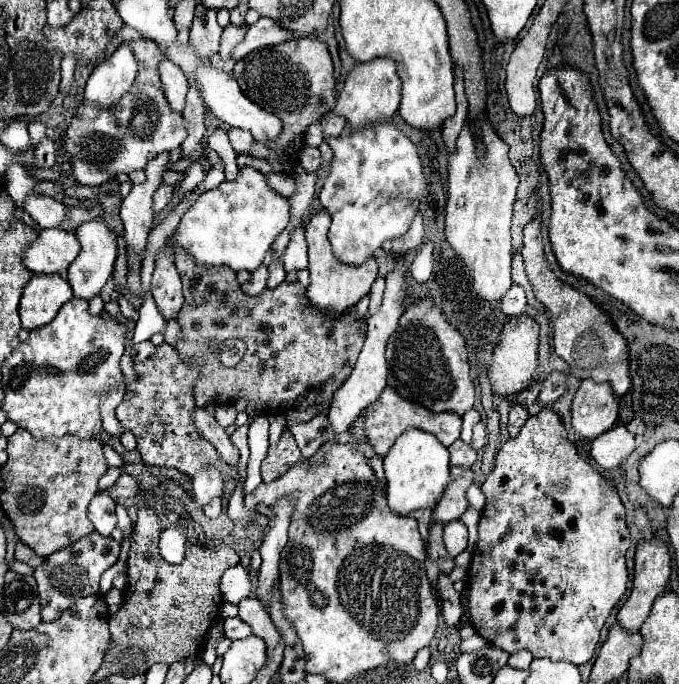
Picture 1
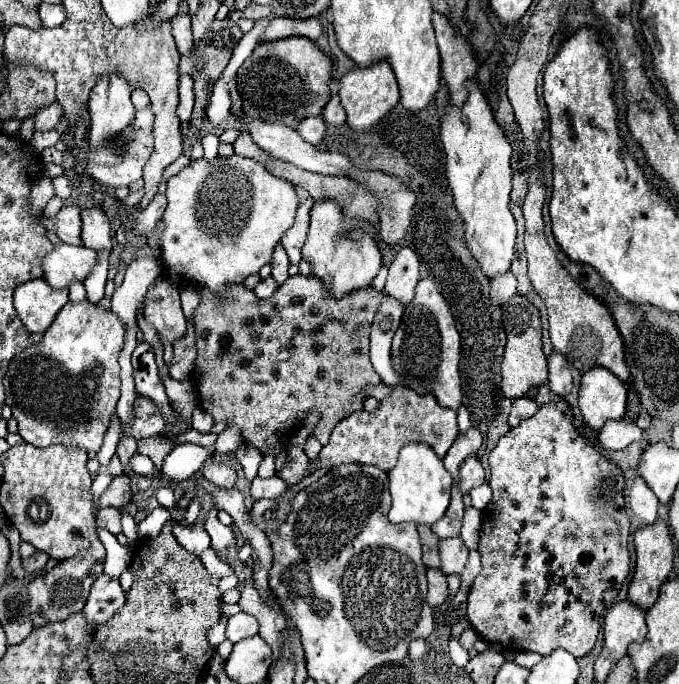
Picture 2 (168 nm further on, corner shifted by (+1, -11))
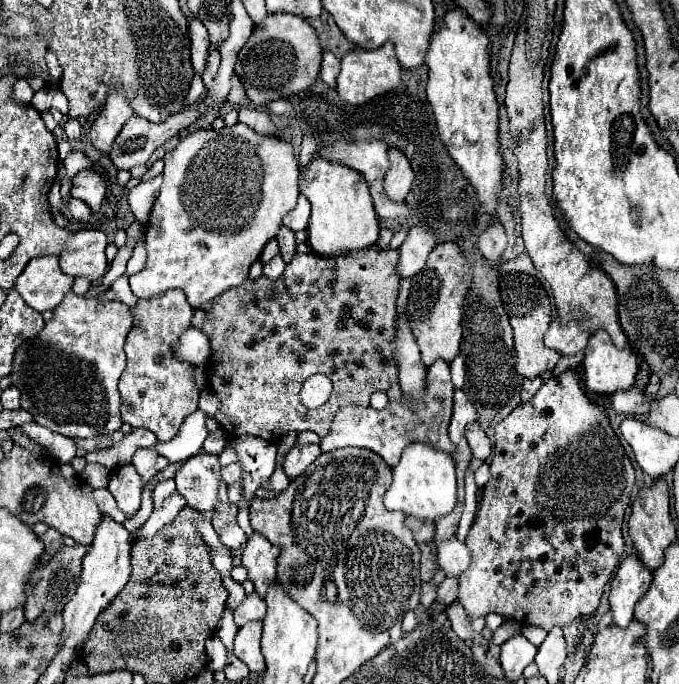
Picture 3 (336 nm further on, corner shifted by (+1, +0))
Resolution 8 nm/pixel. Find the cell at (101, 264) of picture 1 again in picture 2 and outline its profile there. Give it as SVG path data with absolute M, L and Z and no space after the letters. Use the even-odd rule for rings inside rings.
M94 206L82 210L82 242L96 252L100 252L102 248L112 248L110 220L102 208Z

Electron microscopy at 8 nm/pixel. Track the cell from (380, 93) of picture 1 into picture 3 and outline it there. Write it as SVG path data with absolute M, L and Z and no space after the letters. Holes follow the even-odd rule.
M390 41L384 43L380 49L374 49L374 51L354 49L354 51L346 53L342 57L342 67L340 67L336 91L346 103L358 107L358 105L364 105L370 99L374 99L376 95L388 93L390 89L398 87L400 85L400 73L402 73L402 67L396 59L394 45Z

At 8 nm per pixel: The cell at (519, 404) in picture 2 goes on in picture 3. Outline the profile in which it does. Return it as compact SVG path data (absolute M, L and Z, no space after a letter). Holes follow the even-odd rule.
M536 377L536 379L526 379L524 385L522 385L522 403L530 401L530 399L536 395L536 391L540 389L540 385L542 385L542 379L540 379L540 377Z

